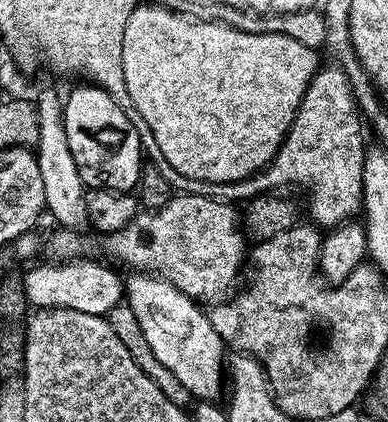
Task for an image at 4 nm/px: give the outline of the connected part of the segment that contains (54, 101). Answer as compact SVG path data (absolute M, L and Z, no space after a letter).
M43 90L39 98L34 99L36 112L39 114L39 142L35 159L41 168L41 181L45 183L45 207L56 218L60 227L68 230L79 230L88 225L85 212L85 196L88 187L83 185L77 160L69 148L67 125L63 119L64 99L59 98L55 90Z

